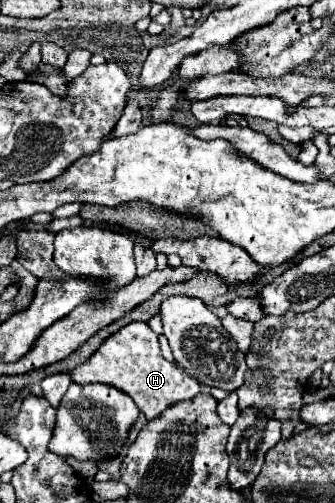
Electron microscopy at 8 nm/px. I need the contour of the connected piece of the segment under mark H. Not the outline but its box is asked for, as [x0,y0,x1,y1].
[70,322,202,420]

